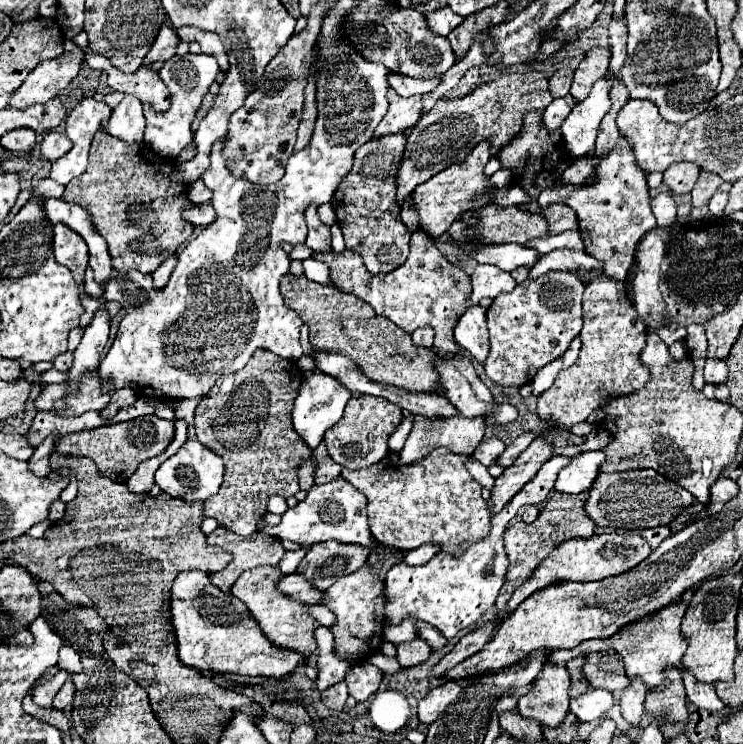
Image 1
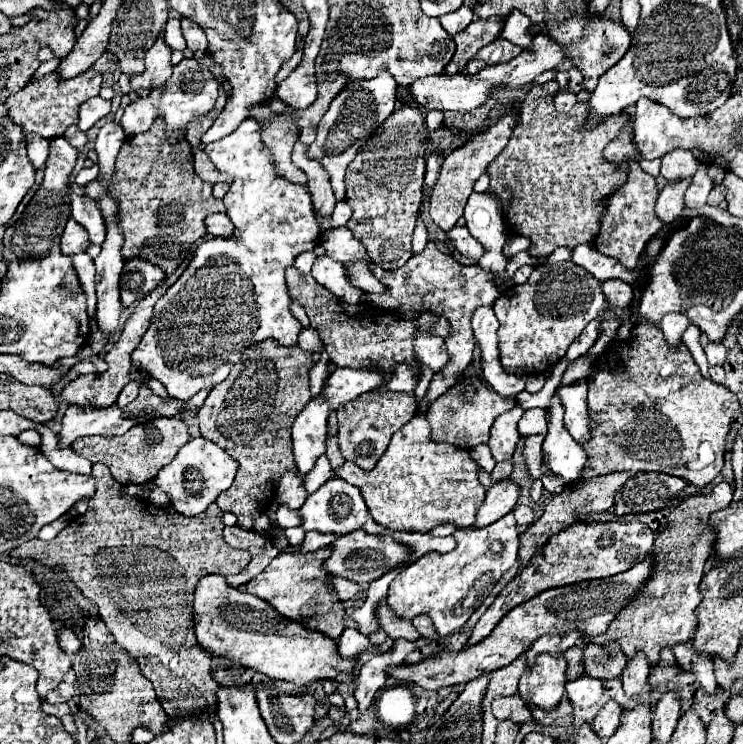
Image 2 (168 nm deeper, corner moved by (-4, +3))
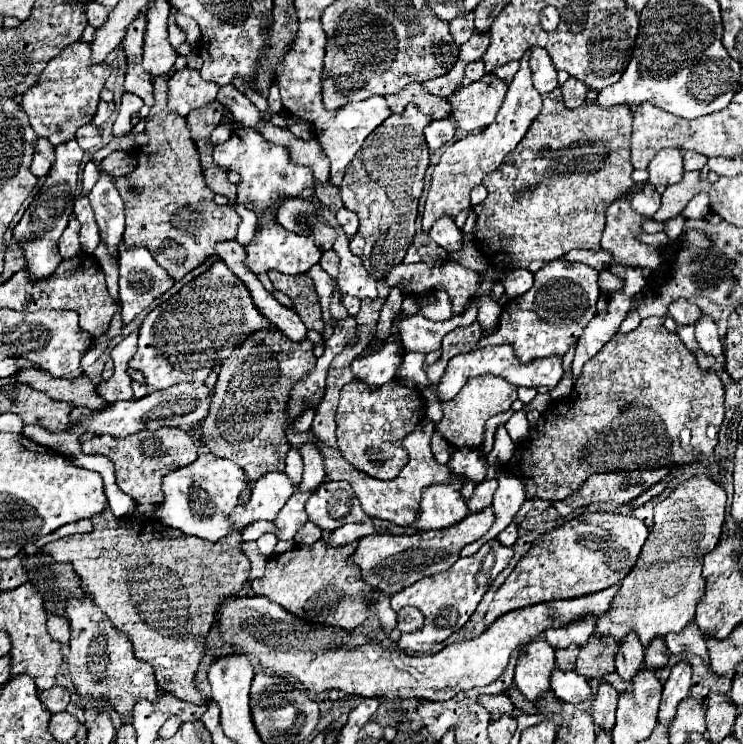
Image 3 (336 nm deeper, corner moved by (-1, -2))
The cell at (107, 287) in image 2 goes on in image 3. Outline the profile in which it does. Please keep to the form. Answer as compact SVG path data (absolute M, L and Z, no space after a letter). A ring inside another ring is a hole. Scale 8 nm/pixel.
M100 172L100 180L92 188L88 198L108 250L118 256L118 242L124 234L124 202L114 186L114 180L106 172Z

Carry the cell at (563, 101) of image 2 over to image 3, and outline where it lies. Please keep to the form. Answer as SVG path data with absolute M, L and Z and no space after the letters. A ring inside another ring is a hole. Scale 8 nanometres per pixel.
M568 78L560 88L562 88L562 94L564 94L566 108L578 108L586 100L588 86L584 82L576 80L576 78Z

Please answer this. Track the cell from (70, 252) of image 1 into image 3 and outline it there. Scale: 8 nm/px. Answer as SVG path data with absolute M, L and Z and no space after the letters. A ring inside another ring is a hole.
M70 216L70 222L68 222L68 226L58 242L62 258L72 258L72 256L78 256L82 252L78 232L80 232L80 224L78 224L78 220L74 220L74 216Z

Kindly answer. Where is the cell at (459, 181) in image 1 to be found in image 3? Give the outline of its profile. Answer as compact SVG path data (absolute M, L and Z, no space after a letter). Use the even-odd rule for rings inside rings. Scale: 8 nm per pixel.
M526 52L522 56L520 70L516 72L512 84L508 86L506 100L504 100L502 108L498 110L496 120L490 126L486 126L482 132L468 134L466 138L448 146L444 150L440 162L434 166L434 172L430 178L430 190L428 190L428 198L426 198L426 210L422 216L424 232L428 232L440 216L458 216L458 212L470 208L472 188L478 186L486 174L490 174L492 170L496 170L502 164L506 154L510 150L514 150L516 144L524 138L524 134L530 128L530 124L534 122L534 118L538 118L538 112L542 112L542 96L532 86L532 72L530 72L528 60L530 60L530 52Z

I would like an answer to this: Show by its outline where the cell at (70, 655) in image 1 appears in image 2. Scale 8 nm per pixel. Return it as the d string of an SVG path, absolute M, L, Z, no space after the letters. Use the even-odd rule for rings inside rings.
M65 629L65 631L61 631L59 633L59 647L69 655L69 657L73 657L79 649L81 649L81 639L71 631L71 629Z

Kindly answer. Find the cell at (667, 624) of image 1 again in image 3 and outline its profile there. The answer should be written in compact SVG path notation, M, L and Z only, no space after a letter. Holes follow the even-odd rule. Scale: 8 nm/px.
M692 476L678 484L668 498L654 506L654 526L650 528L650 536L642 548L642 556L638 556L638 564L630 570L626 580L622 580L618 596L614 596L614 604L602 614L602 620L596 624L596 632L602 636L614 636L622 640L630 630L634 630L644 646L650 644L656 636L666 636L668 632L680 632L686 624L694 620L696 606L704 596L704 576L702 576L702 558L710 552L718 540L726 514L726 492L720 484L710 480L708 476Z

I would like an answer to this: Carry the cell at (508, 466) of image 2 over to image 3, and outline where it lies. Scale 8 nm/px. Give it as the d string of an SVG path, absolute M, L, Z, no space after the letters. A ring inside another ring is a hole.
M484 480L476 486L476 494L468 500L468 508L470 512L482 512L484 508L488 508L492 504L492 496L498 488L498 482L496 480Z

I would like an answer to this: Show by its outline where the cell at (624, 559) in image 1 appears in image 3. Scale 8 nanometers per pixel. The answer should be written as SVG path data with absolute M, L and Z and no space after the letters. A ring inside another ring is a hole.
M588 512L538 536L506 582L498 588L486 612L486 626L510 610L550 600L578 598L620 584L636 564L646 538L648 528L642 520L614 512Z

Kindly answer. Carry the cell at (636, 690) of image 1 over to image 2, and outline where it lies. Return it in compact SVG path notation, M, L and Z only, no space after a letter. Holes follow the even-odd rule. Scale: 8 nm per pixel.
M637 655L637 657L629 659L629 663L625 667L625 673L621 677L625 695L627 697L637 697L643 691L643 687L647 685L649 673L651 673L651 665L643 655Z

